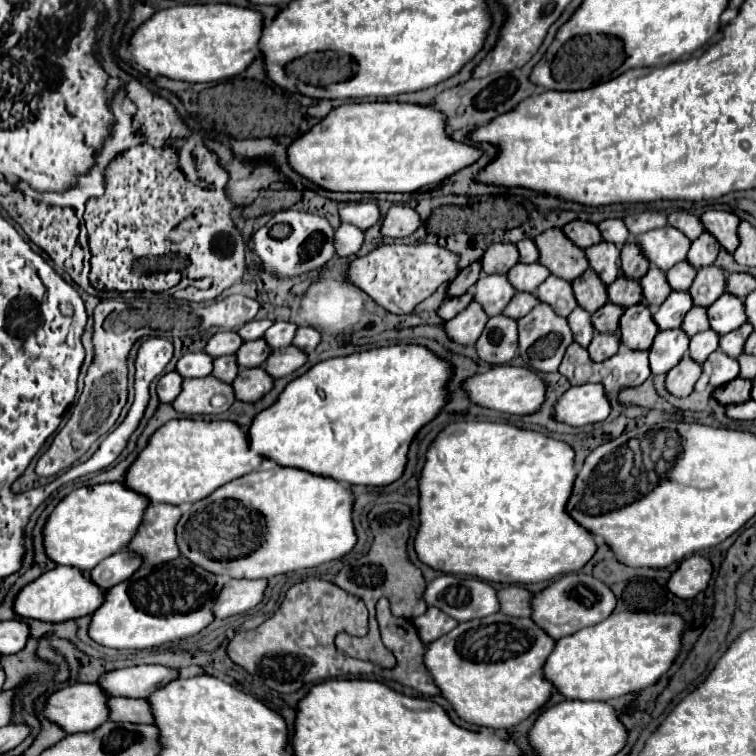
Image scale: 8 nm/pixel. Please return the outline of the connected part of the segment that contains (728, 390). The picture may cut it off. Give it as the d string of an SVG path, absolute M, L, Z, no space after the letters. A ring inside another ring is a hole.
M735 378L729 384L725 384L719 394L715 390L715 398L729 406L729 404L741 404L747 402L751 398L751 388L753 388L753 380L745 380L745 378Z

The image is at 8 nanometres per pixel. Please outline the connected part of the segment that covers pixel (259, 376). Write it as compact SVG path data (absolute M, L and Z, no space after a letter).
M241 368L239 376L233 382L235 396L237 400L243 402L257 402L261 400L267 392L273 390L275 378L267 376L265 368Z

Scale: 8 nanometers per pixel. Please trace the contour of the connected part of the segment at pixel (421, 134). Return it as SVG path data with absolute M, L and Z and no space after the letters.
M343 104L289 148L293 170L335 192L415 192L479 162L483 150L451 138L443 112L429 104Z

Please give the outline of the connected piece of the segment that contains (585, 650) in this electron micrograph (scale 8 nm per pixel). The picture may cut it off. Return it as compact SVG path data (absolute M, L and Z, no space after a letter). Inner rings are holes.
M613 612L607 620L561 638L547 658L545 676L569 700L613 700L641 692L657 684L677 660L685 632L685 618L673 612Z

